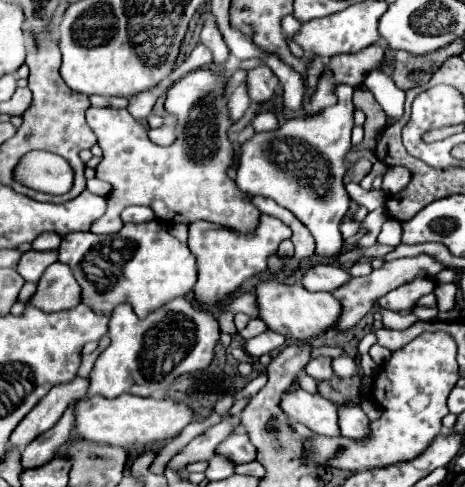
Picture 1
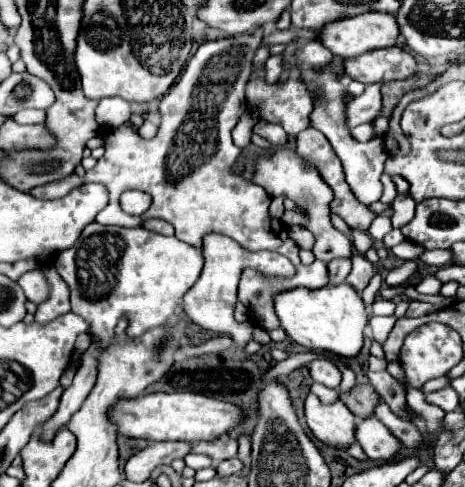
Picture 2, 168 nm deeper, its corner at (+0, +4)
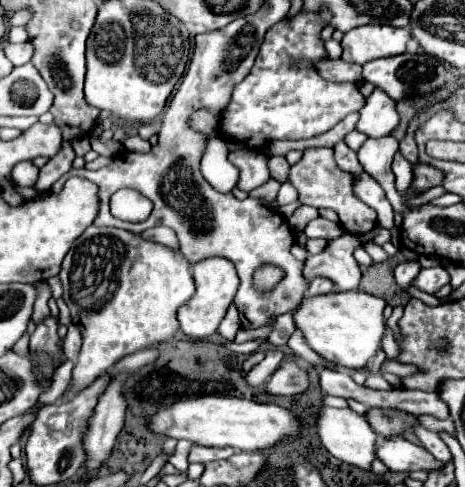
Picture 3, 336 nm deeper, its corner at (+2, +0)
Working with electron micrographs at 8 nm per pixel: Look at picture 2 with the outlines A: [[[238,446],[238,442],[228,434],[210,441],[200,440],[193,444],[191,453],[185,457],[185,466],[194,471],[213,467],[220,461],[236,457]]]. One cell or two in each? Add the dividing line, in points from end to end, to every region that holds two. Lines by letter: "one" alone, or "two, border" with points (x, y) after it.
A: two, border (191, 453), (204, 453), (215, 463)

